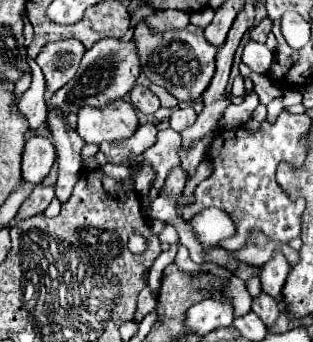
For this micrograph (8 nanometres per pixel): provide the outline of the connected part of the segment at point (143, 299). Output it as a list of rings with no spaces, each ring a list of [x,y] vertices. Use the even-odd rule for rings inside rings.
[[[145,273],[145,275],[143,275],[145,287],[141,289],[141,293],[139,293],[139,299],[137,299],[137,311],[135,311],[135,319],[133,319],[135,323],[137,323],[139,319],[143,319],[147,311],[151,311],[151,309],[155,307],[155,297],[153,297],[153,293],[151,293],[151,289],[149,289],[147,275],[149,275],[149,273]]]

